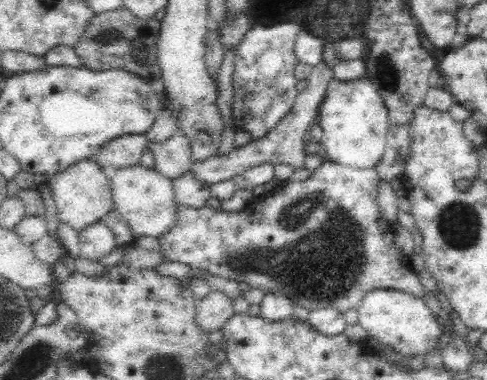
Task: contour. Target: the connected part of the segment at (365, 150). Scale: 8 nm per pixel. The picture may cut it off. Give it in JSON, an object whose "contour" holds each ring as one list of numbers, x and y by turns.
{"contour":[[366,75,353,81,334,78,328,85,316,123,322,128,320,144,328,160,351,168,375,168,383,158,389,130,388,110,377,86]]}

